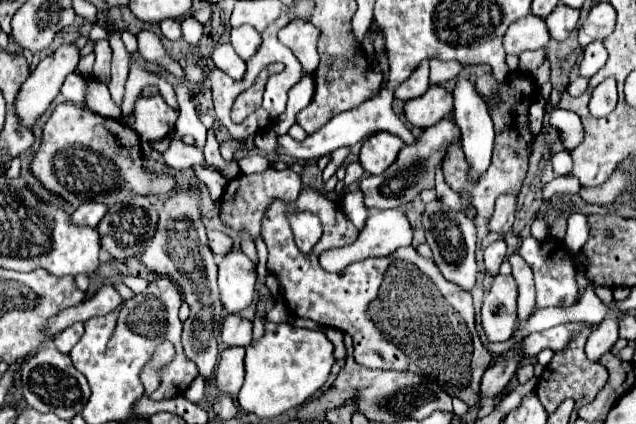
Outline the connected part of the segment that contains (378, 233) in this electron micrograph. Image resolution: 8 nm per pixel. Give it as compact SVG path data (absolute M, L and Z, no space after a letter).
M374 210L368 220L366 226L362 228L362 232L358 234L356 242L352 246L344 246L344 248L334 248L328 250L320 256L320 264L324 270L328 272L340 272L342 268L346 268L346 264L350 262L358 262L358 260L366 260L366 258L382 258L382 256L390 256L394 254L398 248L402 246L410 246L412 242L412 228L410 222L406 220L406 216L400 210Z

